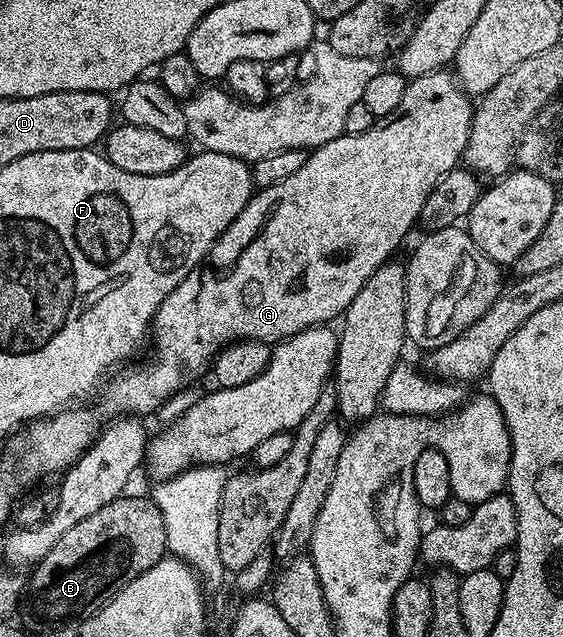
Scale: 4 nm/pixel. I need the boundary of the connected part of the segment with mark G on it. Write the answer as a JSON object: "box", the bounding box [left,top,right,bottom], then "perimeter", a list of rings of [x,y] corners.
{"box":[101,71,475,419],"perimeter":[[[438,71],[412,78],[407,91],[403,91],[403,100],[399,102],[399,107],[395,107],[395,111],[391,111],[391,115],[380,118],[370,129],[363,131],[363,135],[345,133],[331,139],[330,142],[323,143],[306,156],[303,167],[299,167],[299,171],[295,171],[295,175],[287,175],[287,179],[283,179],[283,183],[275,183],[275,187],[257,189],[253,198],[247,203],[247,207],[243,207],[243,211],[239,211],[239,215],[229,224],[227,231],[223,231],[223,235],[219,235],[219,239],[211,247],[207,263],[193,269],[187,275],[187,279],[183,279],[183,283],[179,283],[179,287],[175,287],[175,291],[171,291],[171,295],[167,295],[167,299],[163,299],[159,311],[153,316],[151,326],[153,358],[143,362],[142,365],[130,364],[125,367],[130,367],[130,369],[122,368],[115,375],[118,376],[110,383],[109,390],[106,391],[105,398],[101,401],[101,409],[106,413],[106,418],[112,419],[118,415],[156,414],[161,406],[166,401],[170,401],[176,393],[188,390],[189,384],[196,377],[201,377],[204,373],[206,376],[213,358],[226,345],[232,345],[235,341],[276,343],[304,329],[312,329],[315,325],[333,323],[329,321],[335,320],[336,317],[338,320],[351,303],[351,299],[355,299],[355,295],[359,295],[359,291],[363,291],[363,283],[367,283],[367,279],[371,279],[371,275],[375,275],[379,266],[384,265],[396,254],[393,252],[400,247],[401,240],[409,233],[409,228],[418,224],[423,211],[423,203],[427,203],[427,195],[431,195],[431,187],[435,187],[435,183],[439,183],[439,179],[443,179],[443,175],[447,175],[447,171],[458,168],[459,162],[465,155],[474,108],[475,105],[470,94],[458,85],[457,78],[452,72]]]}

